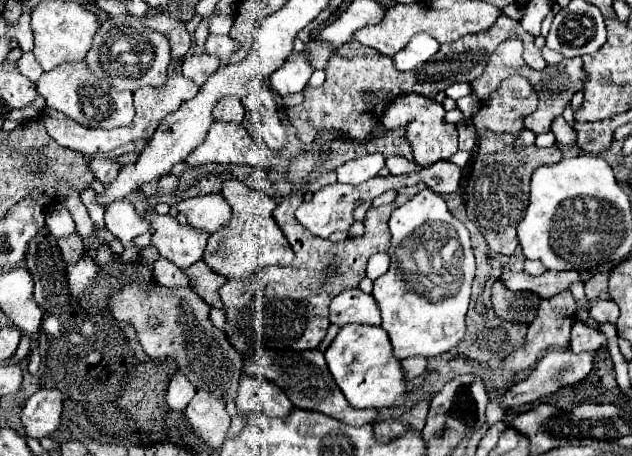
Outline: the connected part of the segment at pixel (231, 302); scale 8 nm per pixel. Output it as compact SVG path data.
M335 171L321 174L309 183L300 186L296 193L282 199L280 205L274 209L274 221L290 241L296 257L290 267L268 267L260 269L252 281L228 281L220 289L220 297L226 311L226 337L228 341L240 351L240 333L248 335L252 331L252 337L262 343L262 347L272 349L316 349L318 343L324 339L328 331L328 305L330 301L342 293L344 289L354 289L358 283L366 277L366 261L370 255L378 251L386 251L390 245L390 231L388 231L388 217L390 213L410 201L418 191L426 189L426 183L416 183L414 187L404 187L398 191L398 197L380 207L370 207L364 219L364 233L360 237L348 237L346 241L332 243L328 239L316 237L304 229L294 213L296 207L302 203L302 195L308 192L316 192L322 187L334 184L337 181Z

